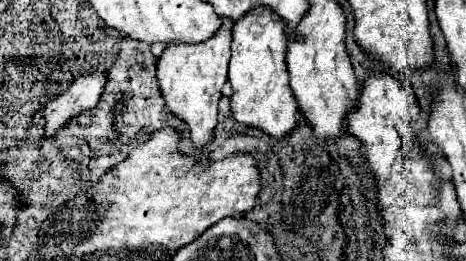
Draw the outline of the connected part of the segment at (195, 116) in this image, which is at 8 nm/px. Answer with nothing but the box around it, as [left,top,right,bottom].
[156,16,234,148]

